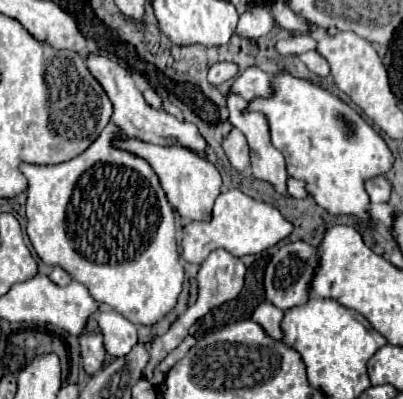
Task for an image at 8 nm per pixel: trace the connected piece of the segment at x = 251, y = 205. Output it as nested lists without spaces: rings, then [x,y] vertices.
[[[227,190],[223,192],[213,206],[213,218],[209,222],[191,222],[183,228],[183,240],[181,240],[181,256],[187,262],[201,264],[213,250],[223,248],[231,252],[233,256],[247,256],[247,254],[259,254],[283,238],[287,238],[293,232],[293,224],[283,218],[283,214],[261,200],[255,200],[241,190]]]

